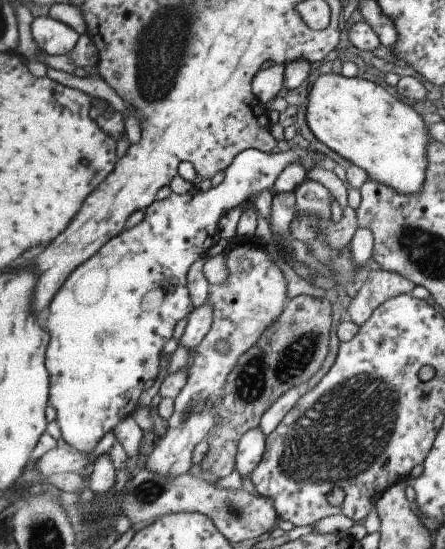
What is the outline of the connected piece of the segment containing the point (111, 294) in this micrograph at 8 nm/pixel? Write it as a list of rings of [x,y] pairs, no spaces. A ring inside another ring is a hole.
[[[289,148],[285,152],[274,154],[265,153],[258,149],[244,149],[233,158],[232,165],[225,170],[222,181],[216,187],[210,187],[206,192],[197,188],[191,188],[183,194],[170,193],[168,198],[158,200],[157,202],[152,201],[145,209],[143,209],[144,217],[140,222],[131,228],[122,229],[118,234],[115,234],[92,256],[89,256],[68,274],[64,279],[64,282],[58,287],[58,292],[54,293],[54,298],[51,298],[48,308],[42,310],[44,314],[48,312],[48,318],[46,318],[46,330],[48,330],[48,334],[50,334],[50,342],[48,342],[48,348],[46,348],[46,370],[48,370],[48,378],[50,378],[47,404],[54,409],[55,421],[60,429],[60,443],[62,445],[83,453],[90,453],[94,450],[94,446],[98,444],[100,438],[102,438],[107,431],[111,431],[122,418],[132,414],[140,407],[138,404],[138,396],[140,396],[140,392],[144,390],[144,382],[146,382],[146,380],[155,379],[158,362],[160,362],[160,359],[162,358],[162,346],[164,346],[164,343],[168,342],[168,339],[172,337],[174,324],[192,312],[190,298],[188,296],[188,290],[186,289],[184,279],[186,270],[188,270],[188,266],[190,266],[196,259],[199,259],[219,237],[219,218],[227,210],[230,210],[230,207],[235,207],[244,199],[254,196],[254,194],[261,190],[271,189],[276,177],[287,166],[290,166],[293,163],[300,163],[305,171],[318,167],[316,162],[320,160],[320,155],[319,152],[310,150],[310,148]]]

